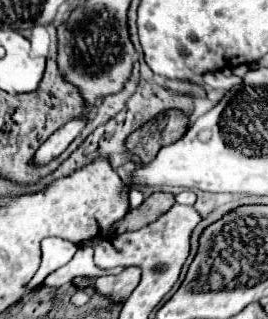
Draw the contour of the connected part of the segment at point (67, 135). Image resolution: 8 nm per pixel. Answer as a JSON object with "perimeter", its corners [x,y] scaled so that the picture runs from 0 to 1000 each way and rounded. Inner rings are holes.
{"perimeter":[[[287,370],[287,376],[250,382],[250,389],[243,389],[235,401],[220,401],[213,414],[198,414],[198,420],[175,433],[175,445],[168,445],[160,458],[146,458],[146,470],[131,476],[116,514],[131,514],[131,520],[168,520],[168,514],[183,514],[198,495],[213,495],[213,489],[295,426],[295,414],[310,408],[310,395],[317,395],[317,389],[302,389],[302,370]]]}

